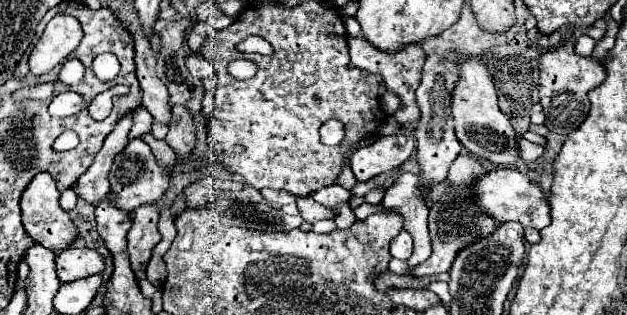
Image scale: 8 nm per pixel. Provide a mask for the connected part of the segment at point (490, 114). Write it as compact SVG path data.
M479 58L459 62L459 80L451 98L451 114L455 130L461 130L461 144L475 156L487 158L495 164L509 164L519 160L519 148L513 136L509 118L497 106L497 90L487 66Z

